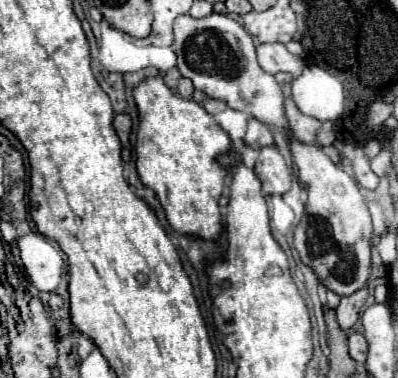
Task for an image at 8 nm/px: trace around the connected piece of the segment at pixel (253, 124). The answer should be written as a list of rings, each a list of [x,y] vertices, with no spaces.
[[[249,119],[247,135],[245,135],[243,141],[245,141],[249,147],[253,147],[253,149],[269,147],[269,145],[273,145],[273,133],[271,133],[271,129],[269,129],[265,123],[261,123],[261,121],[257,121],[257,119]]]

